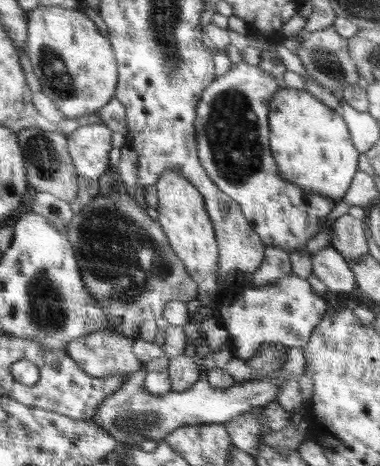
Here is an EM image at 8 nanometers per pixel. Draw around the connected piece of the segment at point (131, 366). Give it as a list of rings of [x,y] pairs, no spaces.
[[[104,328],[68,343],[66,352],[78,362],[82,371],[92,377],[104,378],[116,372],[134,374],[143,363],[132,351],[133,340]]]

